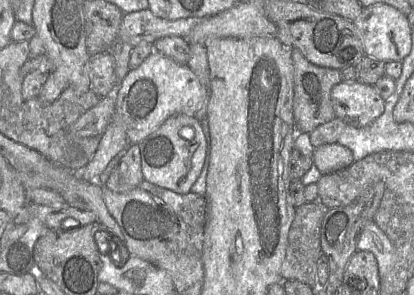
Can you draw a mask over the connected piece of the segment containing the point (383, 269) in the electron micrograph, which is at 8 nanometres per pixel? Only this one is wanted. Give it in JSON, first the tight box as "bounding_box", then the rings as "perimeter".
{"bounding_box":[356,221,398,278],"perimeter":[[[368,221],[362,227],[356,248],[374,255],[378,264],[379,278],[388,273],[398,261],[395,247],[374,221]]]}

